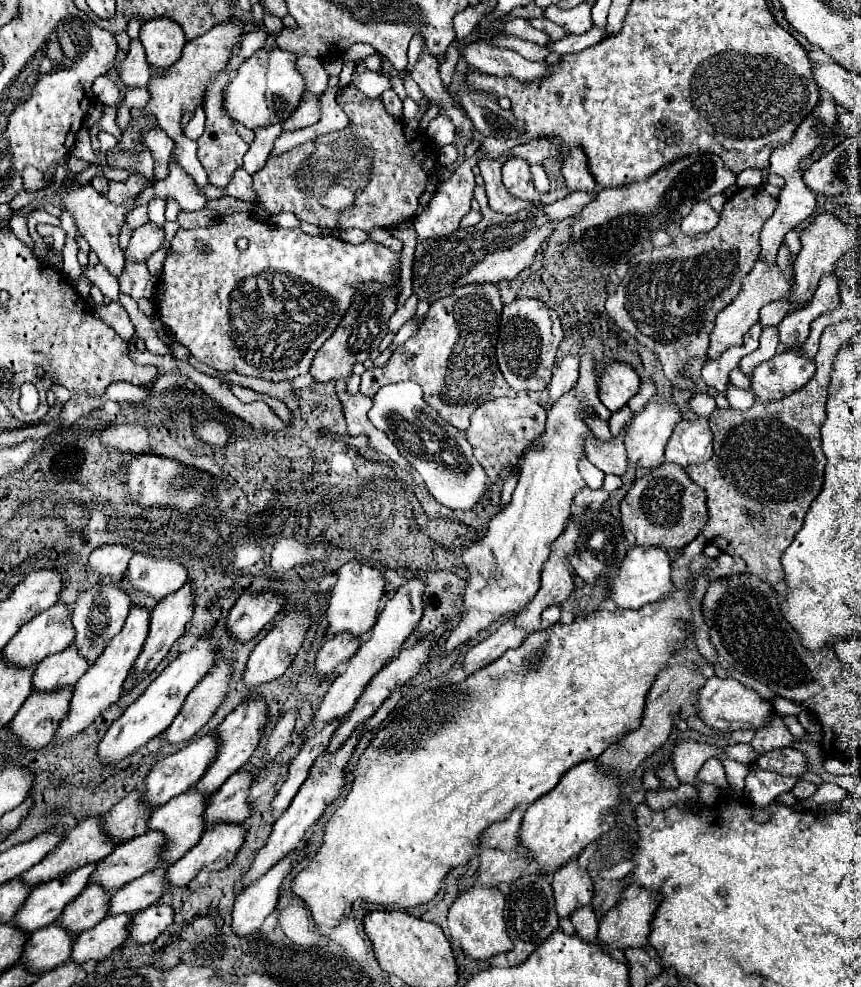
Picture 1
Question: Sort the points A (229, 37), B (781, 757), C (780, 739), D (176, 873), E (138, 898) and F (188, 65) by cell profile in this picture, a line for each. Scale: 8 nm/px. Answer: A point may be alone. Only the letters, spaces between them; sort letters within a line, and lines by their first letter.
A F
B
C
D
E

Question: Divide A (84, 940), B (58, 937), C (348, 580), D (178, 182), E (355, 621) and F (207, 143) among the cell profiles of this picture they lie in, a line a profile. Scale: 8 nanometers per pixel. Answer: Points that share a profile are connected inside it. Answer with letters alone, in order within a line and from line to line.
A
B
C E
D
F

